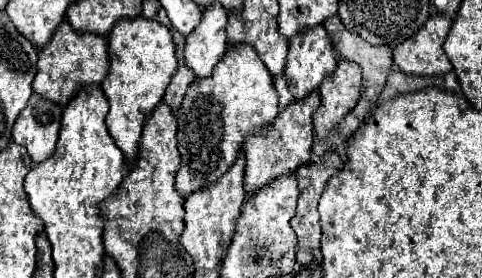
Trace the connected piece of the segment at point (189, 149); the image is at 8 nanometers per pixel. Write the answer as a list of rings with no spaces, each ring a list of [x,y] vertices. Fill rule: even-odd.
[[[248,44],[228,48],[210,76],[192,80],[176,110],[178,150],[182,156],[182,166],[176,174],[178,192],[186,198],[190,192],[216,182],[238,158],[244,138],[268,126],[278,112],[278,92],[258,52]]]

